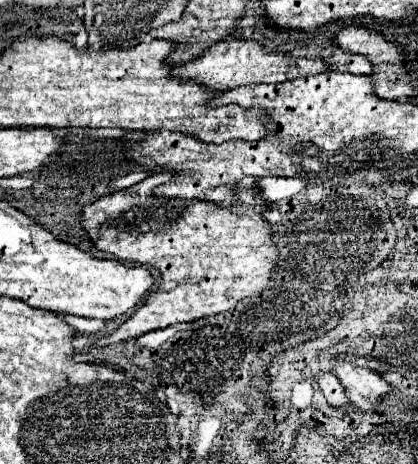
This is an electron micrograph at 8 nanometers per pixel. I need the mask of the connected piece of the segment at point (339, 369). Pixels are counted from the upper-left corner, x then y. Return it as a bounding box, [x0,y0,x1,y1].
[333,360,393,410]

